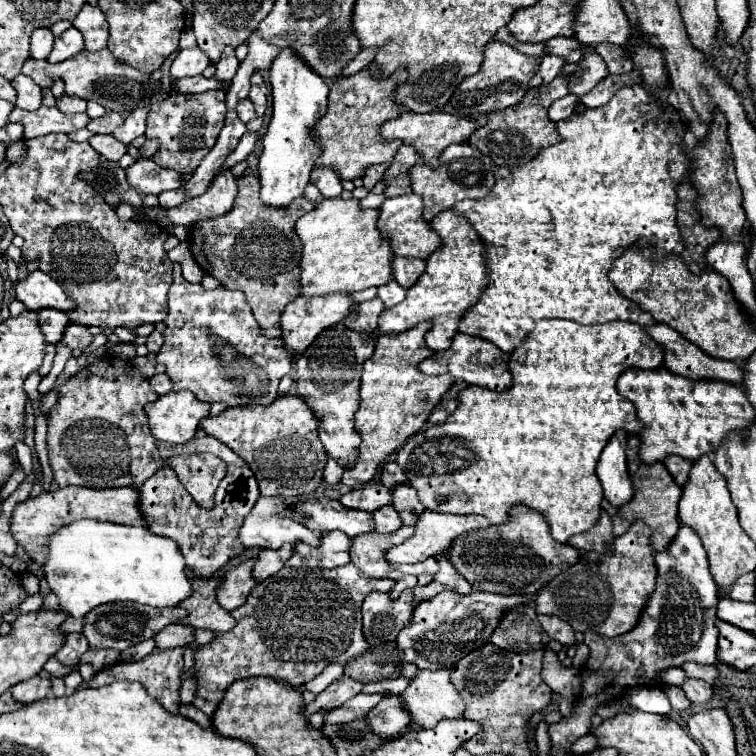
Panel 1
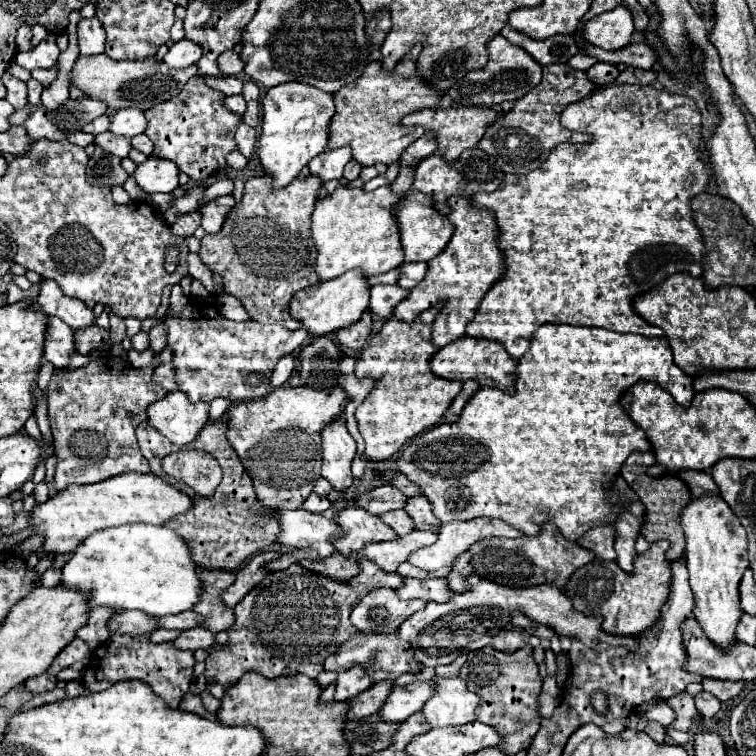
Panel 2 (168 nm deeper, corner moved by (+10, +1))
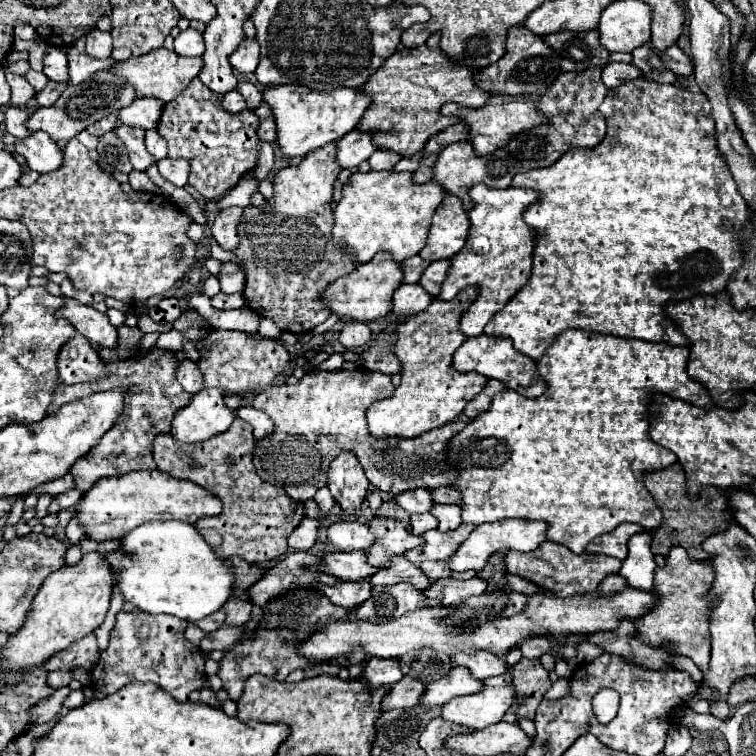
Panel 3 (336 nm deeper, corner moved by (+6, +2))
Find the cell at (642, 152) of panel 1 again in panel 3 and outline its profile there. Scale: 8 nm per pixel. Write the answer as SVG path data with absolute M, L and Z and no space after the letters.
M639 77L637 81L627 81L625 85L619 85L615 89L609 89L605 101L599 107L599 113L607 121L607 133L605 139L593 147L593 149L569 149L567 153L561 155L557 163L545 169L535 169L531 173L517 173L511 181L511 187L525 187L525 189L535 189L539 193L539 199L525 207L523 219L533 231L535 237L535 251L533 251L533 269L527 285L515 293L505 307L485 325L483 333L489 337L511 337L513 347L537 361L545 349L553 343L553 339L569 329L585 329L585 331L595 331L595 333L605 333L605 335L617 335L617 337L635 337L635 339L645 339L645 341L663 341L671 343L671 335L681 337L681 345L687 345L689 341L677 333L673 321L663 313L663 307L669 301L681 301L687 297L693 297L697 293L719 293L725 289L729 277L733 275L733 269L741 265L741 251L739 245L735 243L733 231L745 225L747 221L747 203L739 195L737 185L729 173L729 167L725 165L717 141L715 141L715 121L711 119L711 105L709 99L703 93L693 93L689 89L677 87L677 85L661 85L655 81L647 81Z

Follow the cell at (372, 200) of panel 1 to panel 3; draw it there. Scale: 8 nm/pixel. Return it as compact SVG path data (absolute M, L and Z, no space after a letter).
M419 153L413 155L413 157L403 157L403 159L393 167L393 171L415 171L417 165L419 165L419 159L421 159Z

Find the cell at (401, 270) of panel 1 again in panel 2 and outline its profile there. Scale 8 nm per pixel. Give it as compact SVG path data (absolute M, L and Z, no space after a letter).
M405 262L403 266L399 266L399 272L399 286L405 290L413 290L425 278L427 262Z

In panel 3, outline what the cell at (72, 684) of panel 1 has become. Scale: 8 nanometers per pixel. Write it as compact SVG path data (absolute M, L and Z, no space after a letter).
M85 687L71 691L71 693L69 693L69 697L65 699L65 707L67 707L67 709L79 707L79 705L83 705L83 703L85 703Z

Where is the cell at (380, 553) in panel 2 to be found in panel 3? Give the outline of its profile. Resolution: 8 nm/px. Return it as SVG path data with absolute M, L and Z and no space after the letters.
M461 525L449 533L439 533L437 529L427 531L423 535L425 543L419 545L417 549L409 549L409 553L403 553L403 557L407 561L413 561L415 565L421 565L427 559L433 559L433 561L445 559L465 541L465 537L471 533L471 529L473 529L473 525Z

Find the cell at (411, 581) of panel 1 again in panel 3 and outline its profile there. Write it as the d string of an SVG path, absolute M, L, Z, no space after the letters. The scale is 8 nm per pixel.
M447 577L429 585L429 589L425 589L425 597L437 599L437 601L441 601L441 605L451 607L471 595L481 595L485 589L487 589L487 583L479 577L473 577L467 581Z

